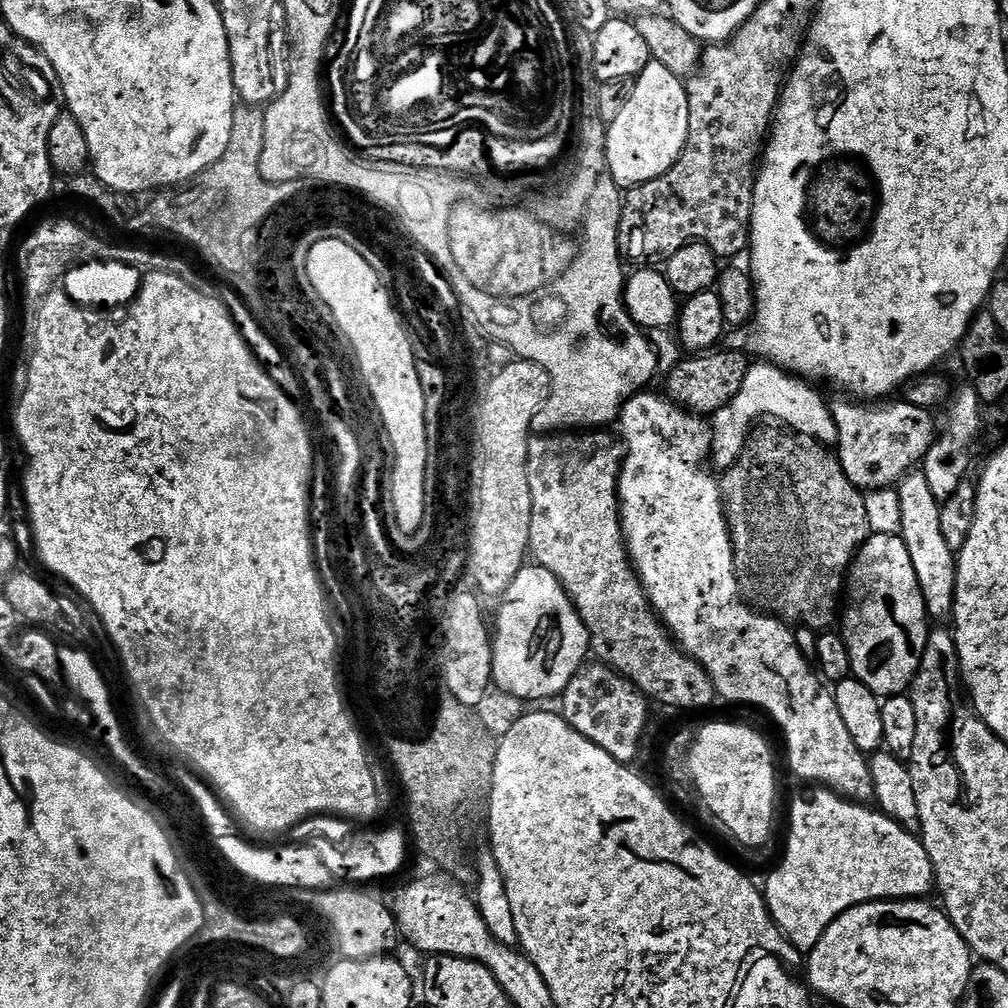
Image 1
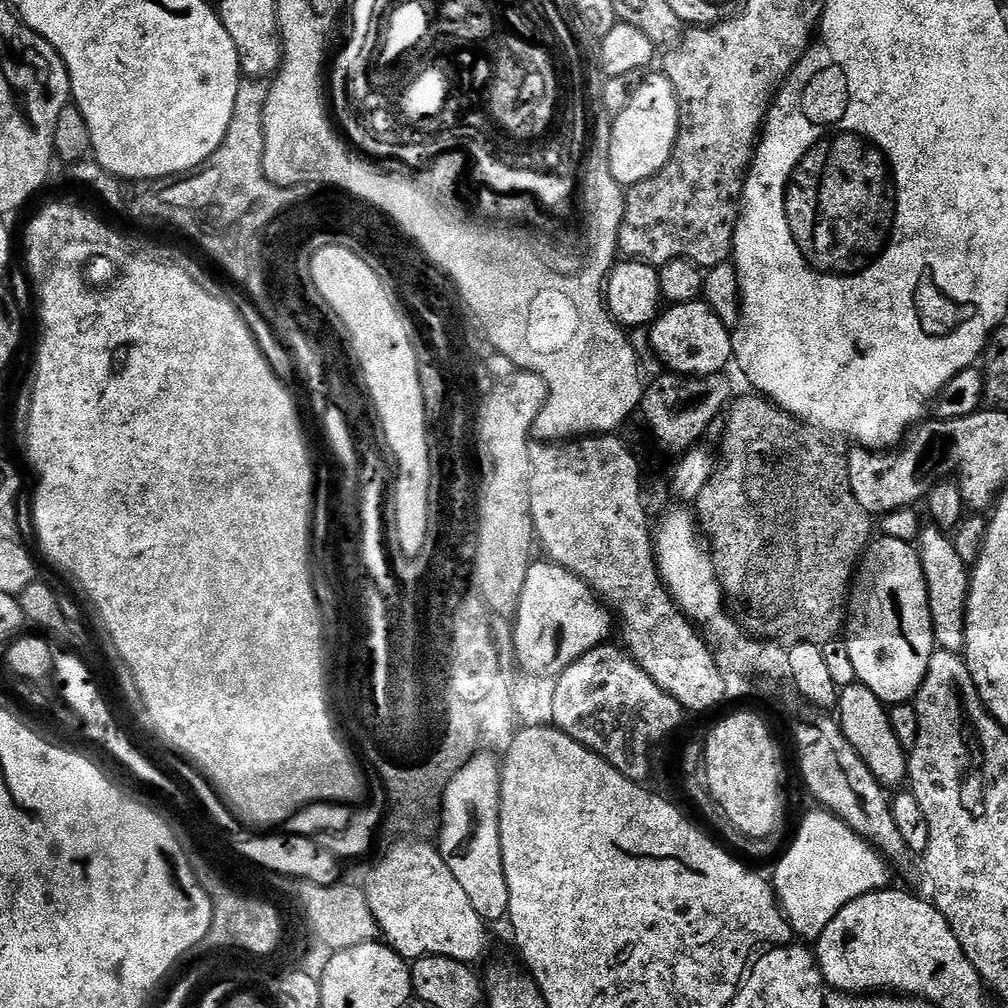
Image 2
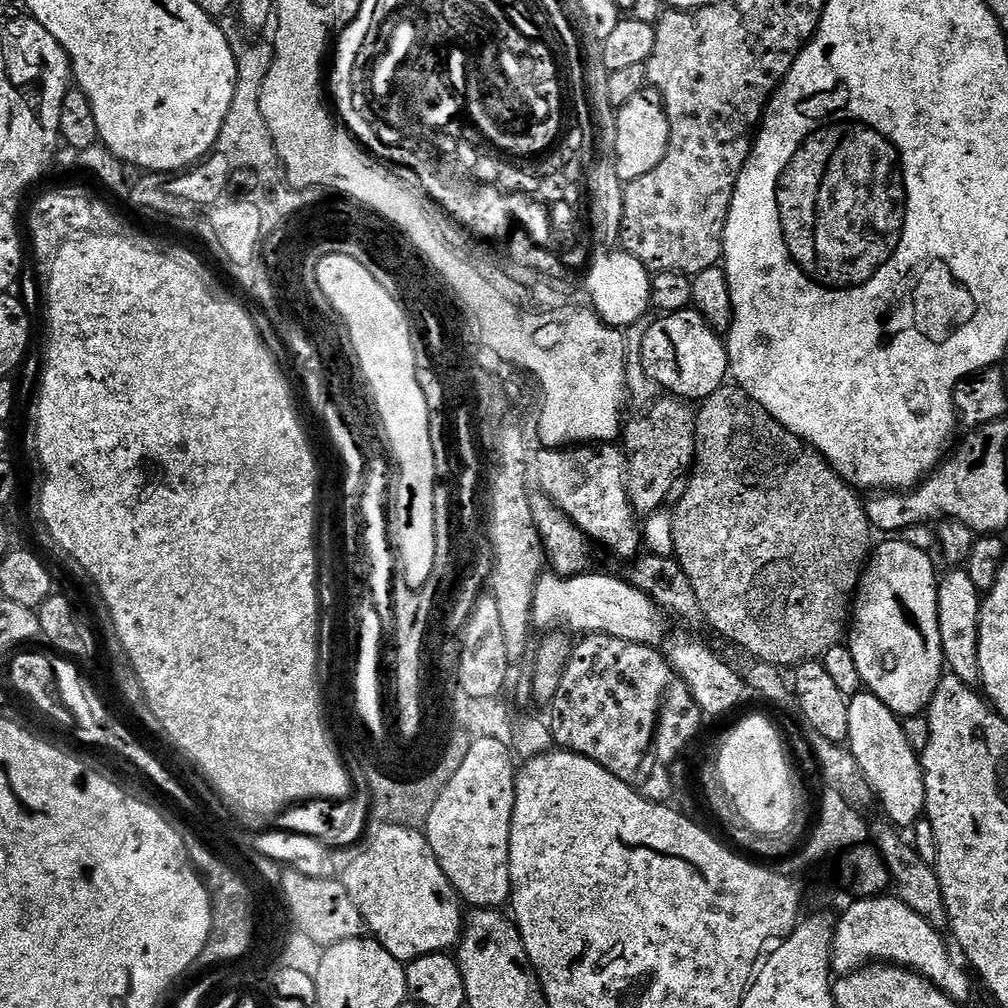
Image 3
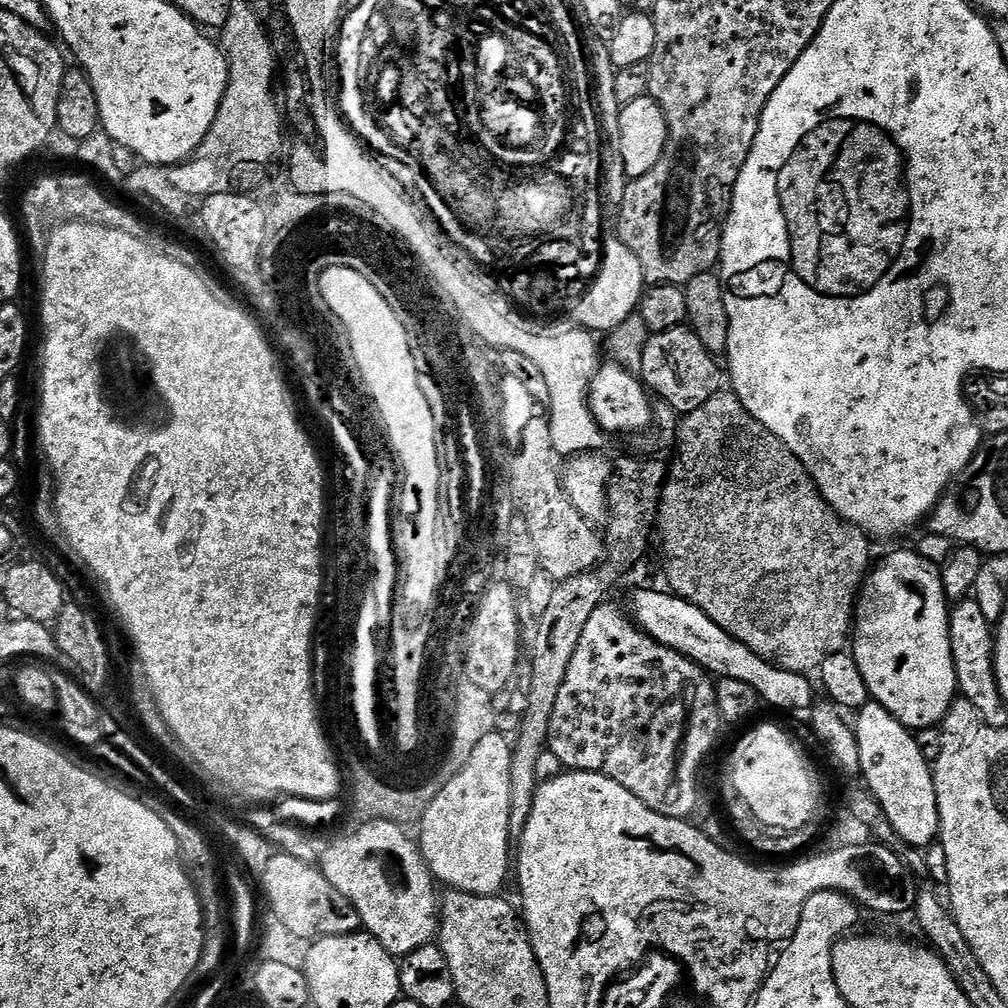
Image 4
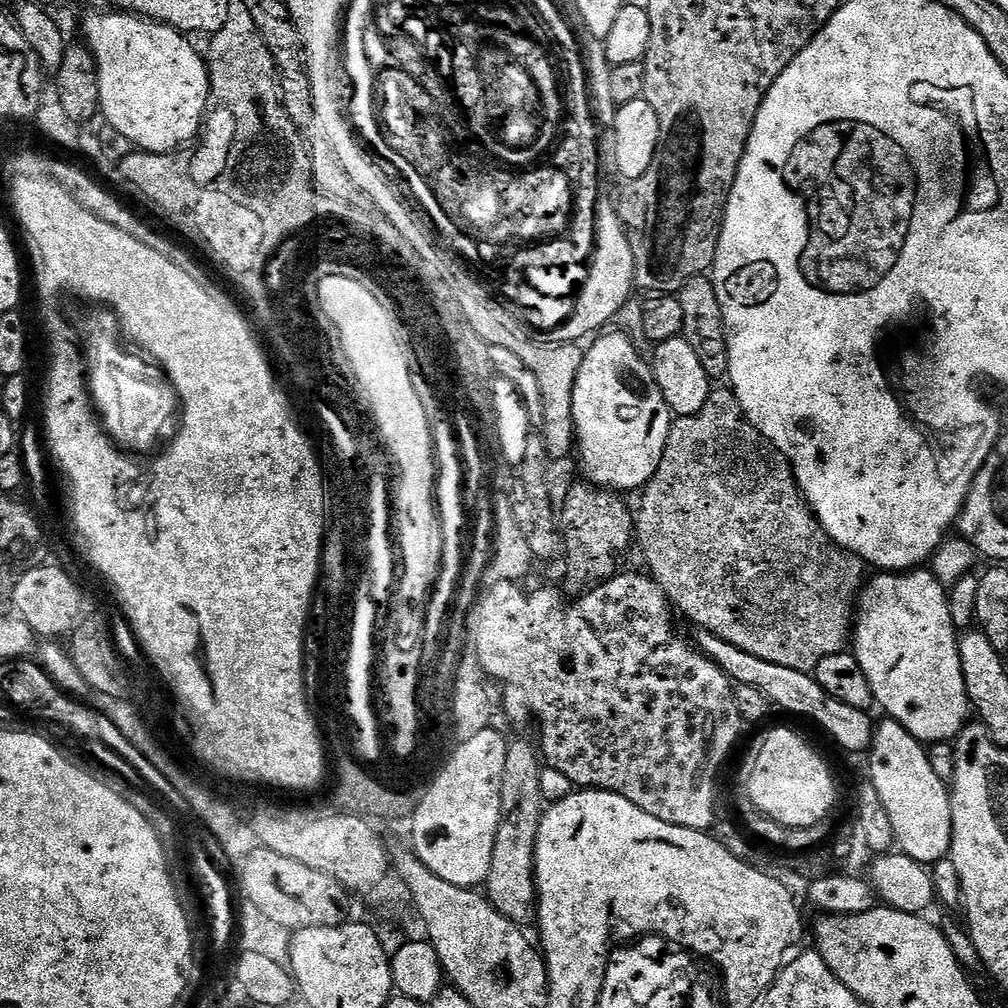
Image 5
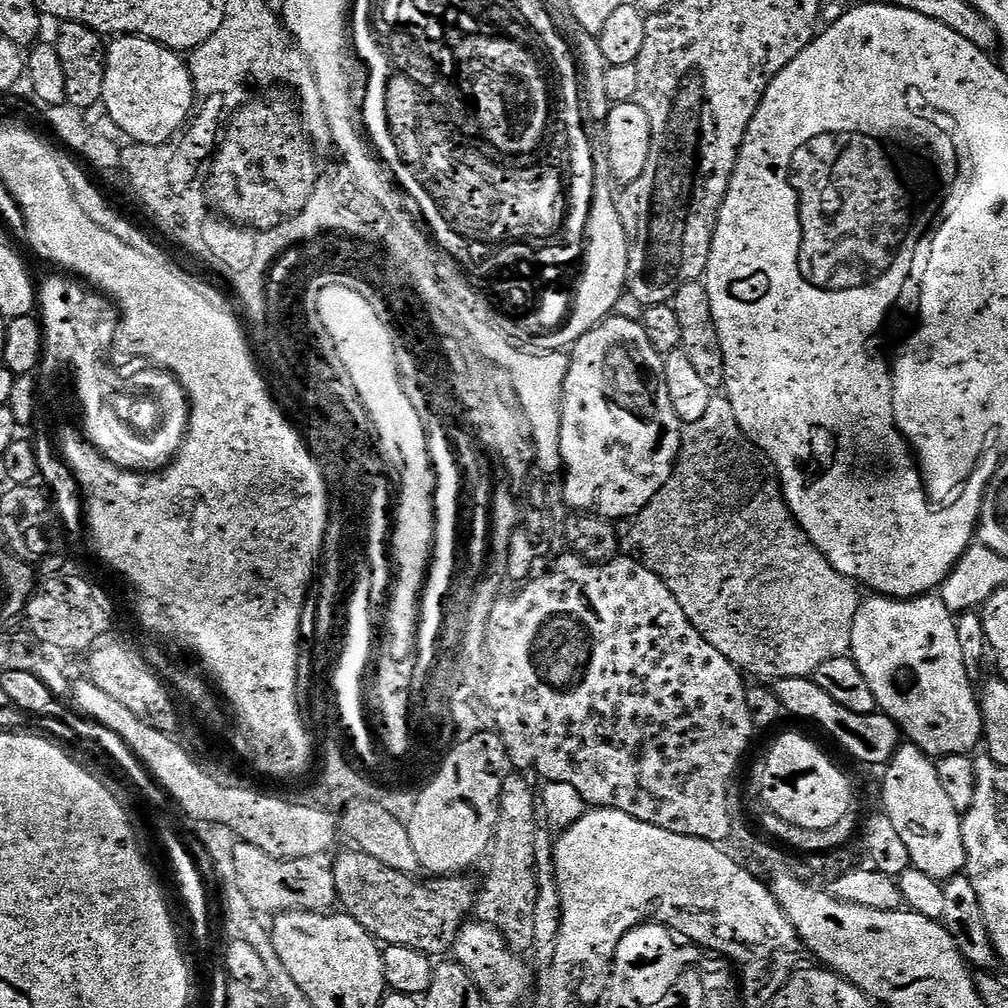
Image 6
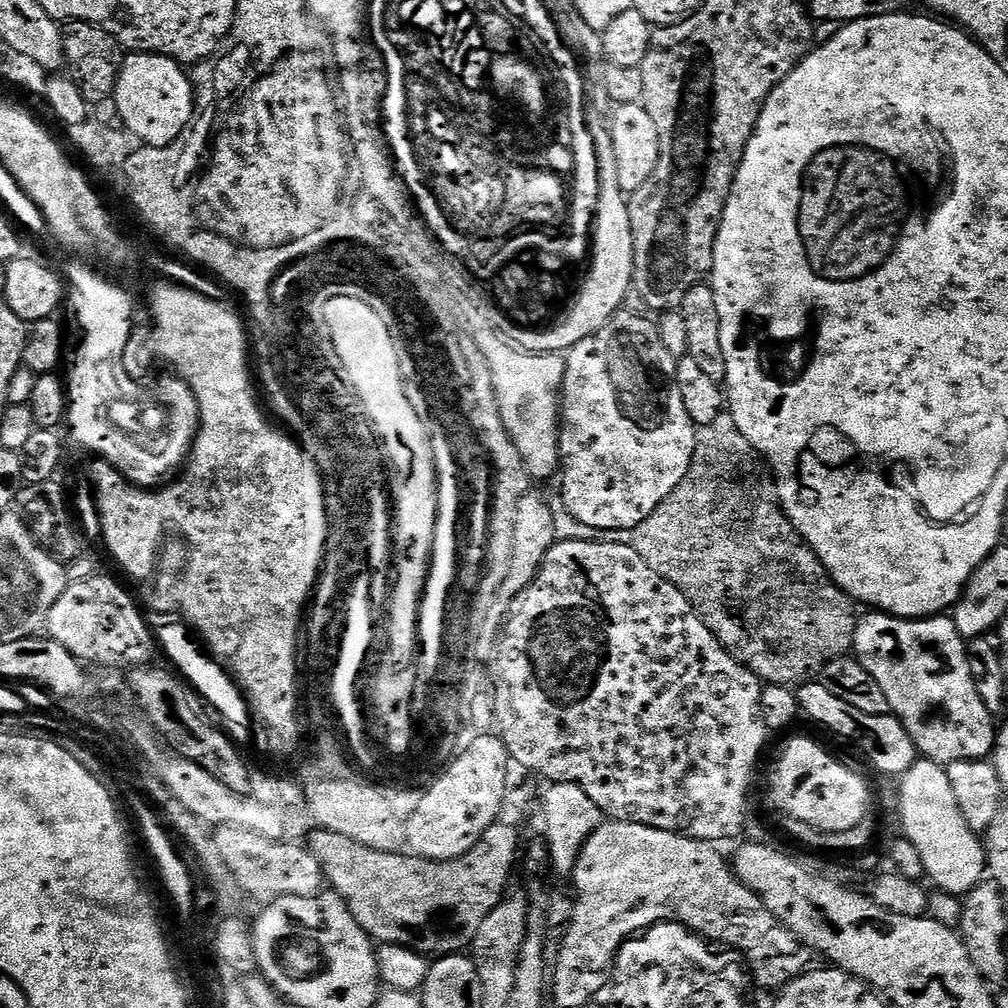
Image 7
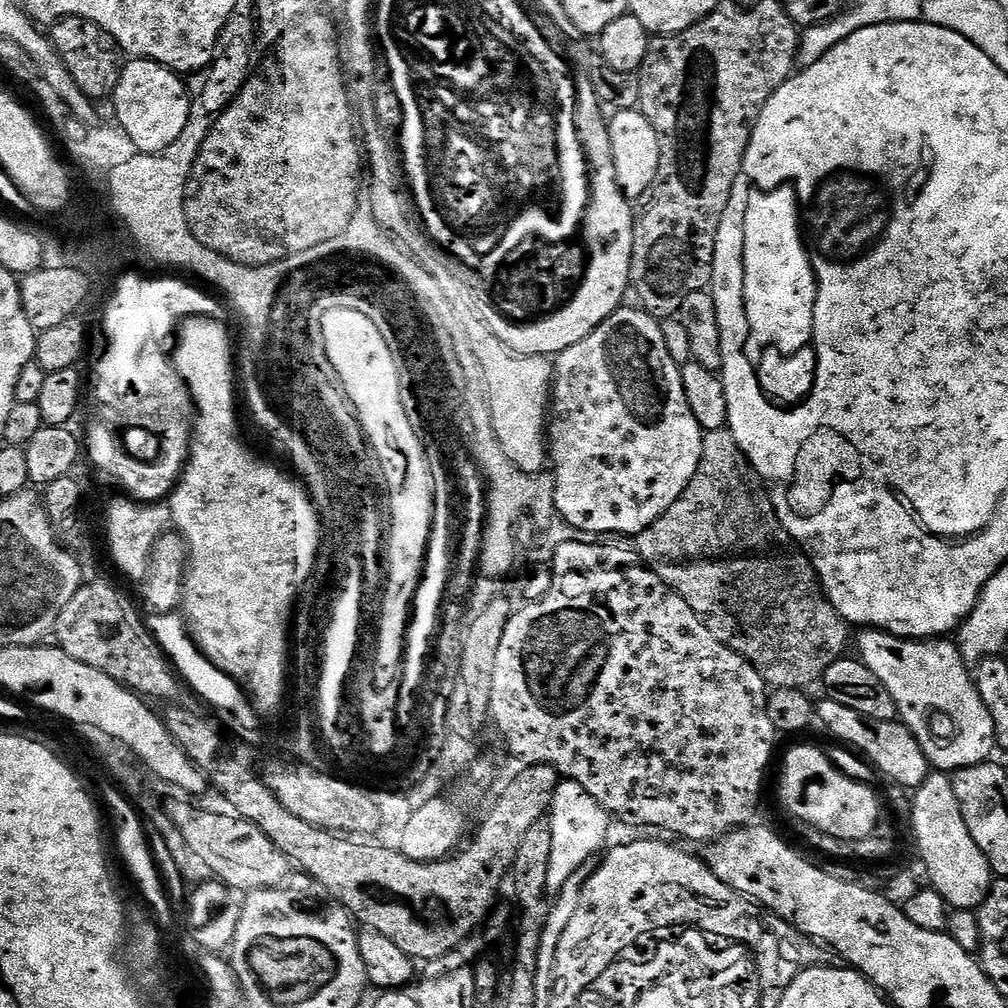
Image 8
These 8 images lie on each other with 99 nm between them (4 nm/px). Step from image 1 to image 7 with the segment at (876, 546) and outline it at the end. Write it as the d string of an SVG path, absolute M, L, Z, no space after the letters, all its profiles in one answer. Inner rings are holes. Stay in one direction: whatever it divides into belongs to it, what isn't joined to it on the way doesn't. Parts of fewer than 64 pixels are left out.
M875 610L867 613L869 616L861 615L856 621L856 633L852 643L852 652L855 659L859 660L860 665L882 686L882 694L886 694L891 715L902 722L902 726L910 734L910 738L916 743L917 753L925 760L932 760L941 766L947 766L954 762L963 760L984 760L991 757L992 748L996 745L997 725L992 725L994 713L986 710L982 698L978 698L978 690L974 686L974 678L970 678L970 662L968 661L968 649L966 647L965 637L960 635L956 629L956 621L951 615L941 614L938 616L926 616L922 620L903 620L901 616L889 616L887 612L878 612Z

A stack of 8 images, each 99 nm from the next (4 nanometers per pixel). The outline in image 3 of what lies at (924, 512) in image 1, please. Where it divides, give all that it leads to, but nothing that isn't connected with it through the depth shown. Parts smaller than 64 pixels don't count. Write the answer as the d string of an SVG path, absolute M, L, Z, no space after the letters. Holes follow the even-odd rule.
M948 570L939 577L938 590L938 634L942 638L942 654L947 671L964 684L980 684L978 666L978 626L982 596L978 586L970 582L967 570Z

